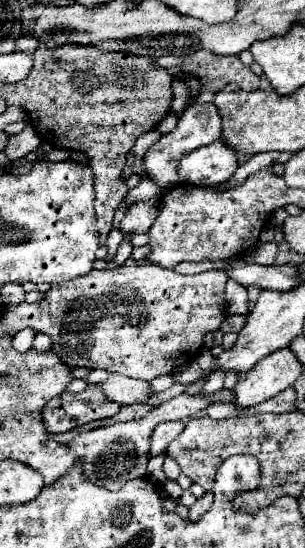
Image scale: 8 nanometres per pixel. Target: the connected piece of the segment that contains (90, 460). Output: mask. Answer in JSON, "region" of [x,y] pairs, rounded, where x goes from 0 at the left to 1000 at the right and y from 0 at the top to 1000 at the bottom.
{"region":[[[728,706],[721,714],[708,714],[695,721],[675,721],[675,717],[616,721],[616,717],[603,717],[590,724],[538,732],[531,739],[518,739],[505,750],[492,750],[466,765],[439,765],[439,768],[413,768],[413,772],[374,772],[354,779],[315,779],[302,786],[256,790],[223,812],[256,830],[256,838],[275,841],[275,859],[302,870],[302,881],[380,896],[413,878],[479,867],[479,845],[485,845],[485,823],[492,823],[485,801],[492,801],[498,783],[518,772],[610,765],[616,757],[636,757],[643,750],[662,750],[702,735],[774,735],[774,714]]]}

